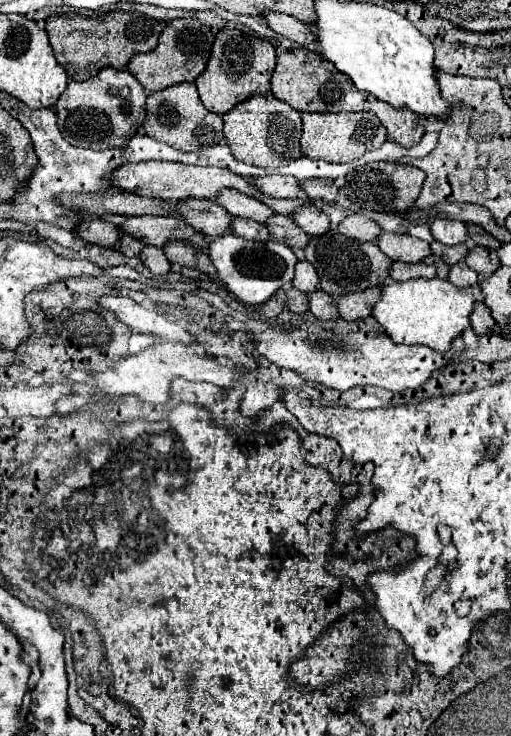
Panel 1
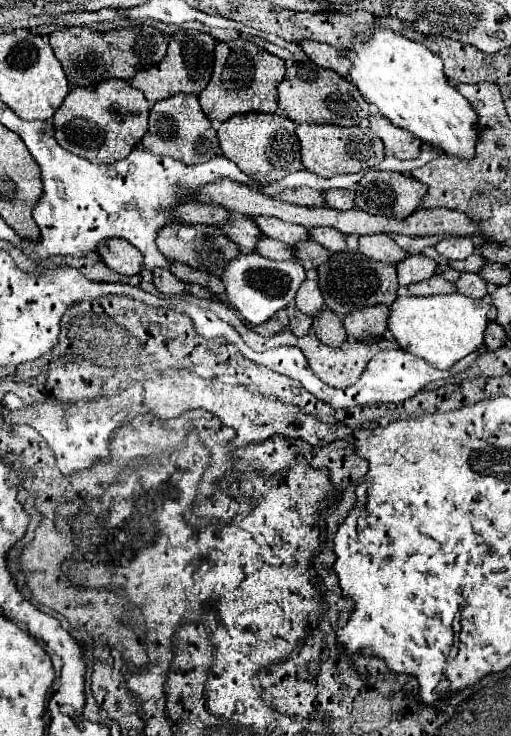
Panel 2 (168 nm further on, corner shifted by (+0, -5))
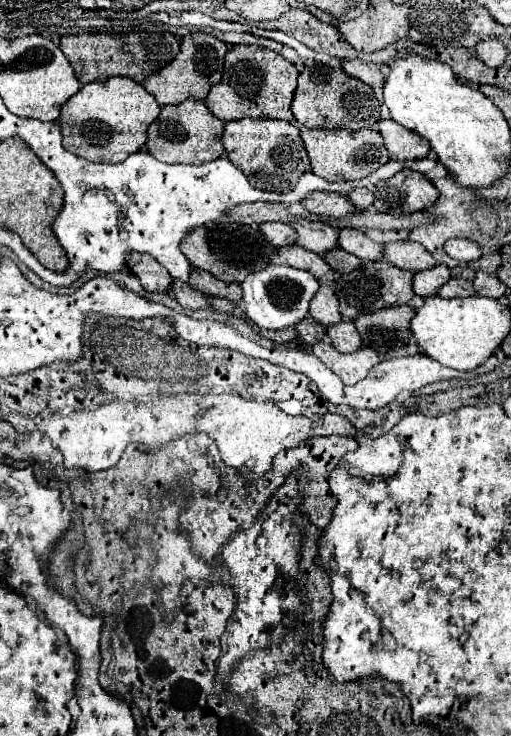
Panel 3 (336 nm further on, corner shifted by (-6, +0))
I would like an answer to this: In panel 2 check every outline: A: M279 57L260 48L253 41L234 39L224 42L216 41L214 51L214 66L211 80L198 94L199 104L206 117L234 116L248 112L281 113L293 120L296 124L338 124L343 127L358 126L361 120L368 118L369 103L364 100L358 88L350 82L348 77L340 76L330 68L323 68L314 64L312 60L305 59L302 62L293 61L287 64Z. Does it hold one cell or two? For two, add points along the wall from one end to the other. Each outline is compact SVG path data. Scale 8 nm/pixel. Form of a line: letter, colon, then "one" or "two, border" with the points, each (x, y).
A: two, border (285, 73), (276, 88), (278, 112)

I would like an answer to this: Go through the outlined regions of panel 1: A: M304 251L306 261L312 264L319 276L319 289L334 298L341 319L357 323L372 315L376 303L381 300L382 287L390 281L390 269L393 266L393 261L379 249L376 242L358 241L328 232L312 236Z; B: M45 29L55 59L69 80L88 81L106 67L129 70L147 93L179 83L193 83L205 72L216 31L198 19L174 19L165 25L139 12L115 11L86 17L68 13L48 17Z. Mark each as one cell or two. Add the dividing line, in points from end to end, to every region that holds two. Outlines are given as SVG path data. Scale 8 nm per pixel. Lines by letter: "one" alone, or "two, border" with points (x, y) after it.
A: two, border (381, 288), (371, 286), (364, 290), (343, 294), (335, 301)
B: two, border (163, 24), (157, 45), (148, 52), (135, 55), (127, 63), (127, 69)

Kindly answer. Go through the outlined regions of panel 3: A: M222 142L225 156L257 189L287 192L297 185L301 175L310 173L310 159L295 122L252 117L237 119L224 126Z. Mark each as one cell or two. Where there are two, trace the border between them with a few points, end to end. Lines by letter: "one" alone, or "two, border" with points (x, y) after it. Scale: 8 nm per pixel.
A: one

